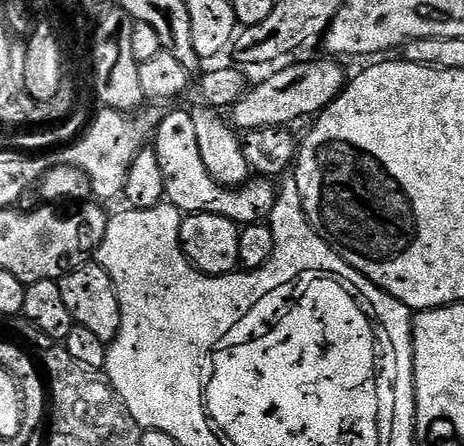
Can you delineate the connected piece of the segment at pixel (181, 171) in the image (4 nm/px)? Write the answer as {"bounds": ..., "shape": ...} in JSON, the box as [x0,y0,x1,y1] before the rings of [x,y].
{"bounds":[155,110,278,224],"shape":[[[173,110],[155,126],[155,153],[165,176],[168,205],[181,210],[182,215],[210,214],[230,218],[238,224],[261,224],[272,219],[277,204],[278,187],[268,177],[258,177],[243,186],[224,186],[216,182],[203,162],[196,132],[196,117],[185,110]]]}

